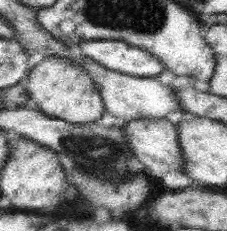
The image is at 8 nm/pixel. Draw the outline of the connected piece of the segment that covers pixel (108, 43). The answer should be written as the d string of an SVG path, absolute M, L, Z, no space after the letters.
M90 40L78 44L78 50L92 62L126 76L154 78L164 72L160 60L122 40Z

